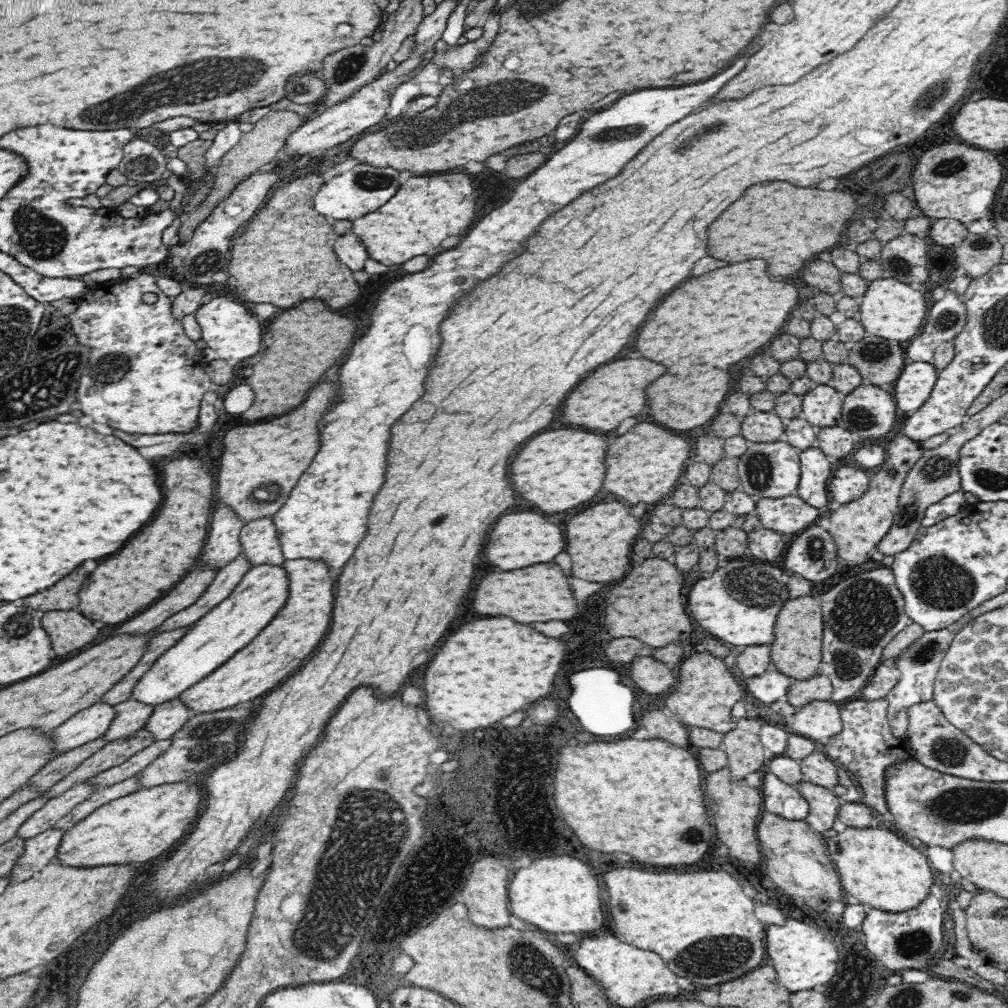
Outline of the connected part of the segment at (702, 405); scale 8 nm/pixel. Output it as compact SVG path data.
M696 366L696 370L686 380L666 374L646 388L650 416L658 424L670 428L670 431L684 433L686 430L702 426L714 418L729 392L728 388L730 389L730 374L720 368L708 370L704 366Z

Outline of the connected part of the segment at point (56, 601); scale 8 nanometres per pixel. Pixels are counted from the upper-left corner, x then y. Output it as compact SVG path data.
M76 570L70 576L56 582L52 588L42 590L32 596L26 596L24 600L20 600L20 604L26 604L28 608L42 610L42 612L68 610L78 604L78 590L82 584L84 584L84 574L80 574Z

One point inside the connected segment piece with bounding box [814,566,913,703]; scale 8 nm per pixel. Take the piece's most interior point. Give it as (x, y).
(862, 613)

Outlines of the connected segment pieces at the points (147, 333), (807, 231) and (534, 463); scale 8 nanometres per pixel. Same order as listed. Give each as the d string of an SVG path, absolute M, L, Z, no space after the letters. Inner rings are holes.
M138 273L124 280L119 277L105 283L93 283L84 294L75 297L77 304L68 320L74 328L77 342L89 348L84 374L76 390L76 400L86 416L92 416L100 424L108 424L116 430L130 434L166 434L188 432L198 426L198 406L202 396L214 386L198 358L199 348L185 334L181 321L172 315L173 297L166 296L156 285L156 277ZM153 292L158 297L154 304L146 304L142 296Z
M762 182L748 188L742 194L742 198L738 198L736 204L730 204L708 228L708 254L728 264L744 262L750 258L762 258L770 264L768 274L788 276L798 272L804 266L804 262L808 262L814 254L834 246L840 240L846 222L851 222L854 218L854 212L856 202L852 200L852 194L840 190L824 192L816 188L796 188L784 182Z
M552 430L532 440L514 456L510 480L514 490L544 512L566 512L594 498L604 482L604 456L608 442L586 430Z

